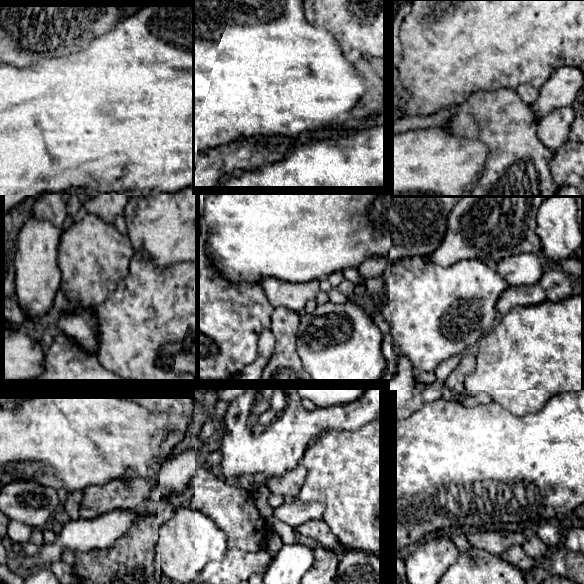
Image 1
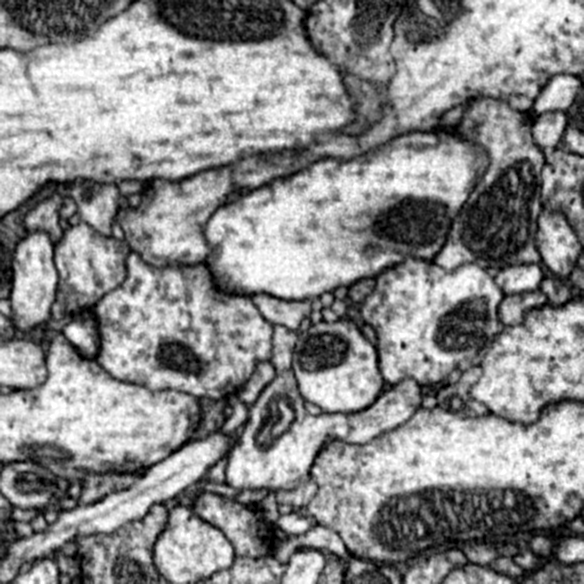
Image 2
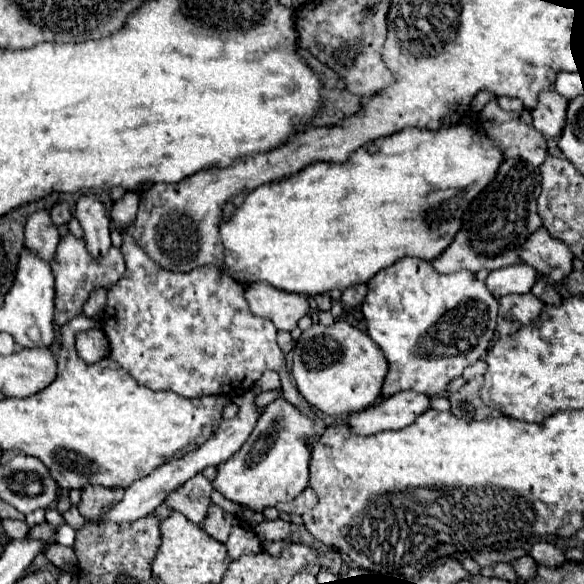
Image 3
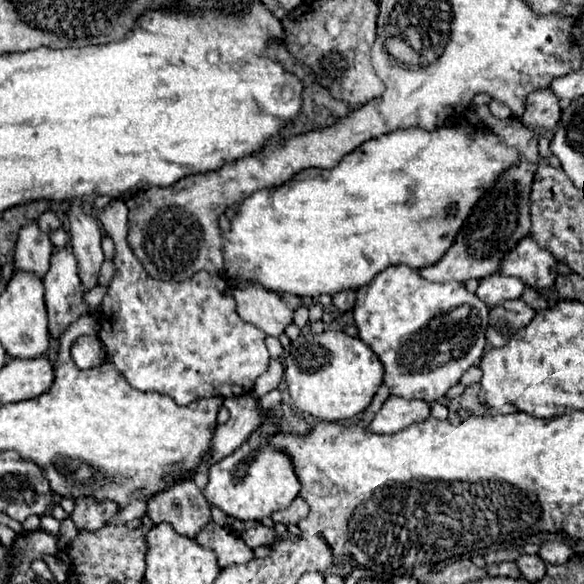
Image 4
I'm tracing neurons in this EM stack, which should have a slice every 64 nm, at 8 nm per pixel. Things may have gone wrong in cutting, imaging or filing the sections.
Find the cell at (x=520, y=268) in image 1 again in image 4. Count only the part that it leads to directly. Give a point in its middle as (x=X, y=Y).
(x=498, y=288)

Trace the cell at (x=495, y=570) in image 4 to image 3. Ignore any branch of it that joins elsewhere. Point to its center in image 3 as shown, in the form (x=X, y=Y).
(x=503, y=571)

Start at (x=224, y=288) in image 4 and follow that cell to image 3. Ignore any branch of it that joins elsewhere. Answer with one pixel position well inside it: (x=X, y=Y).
(x=193, y=334)

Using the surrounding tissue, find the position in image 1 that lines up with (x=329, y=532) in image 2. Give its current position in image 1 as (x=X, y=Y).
(x=319, y=524)

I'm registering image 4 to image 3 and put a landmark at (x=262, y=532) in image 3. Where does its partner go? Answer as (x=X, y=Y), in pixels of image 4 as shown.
(x=255, y=537)

